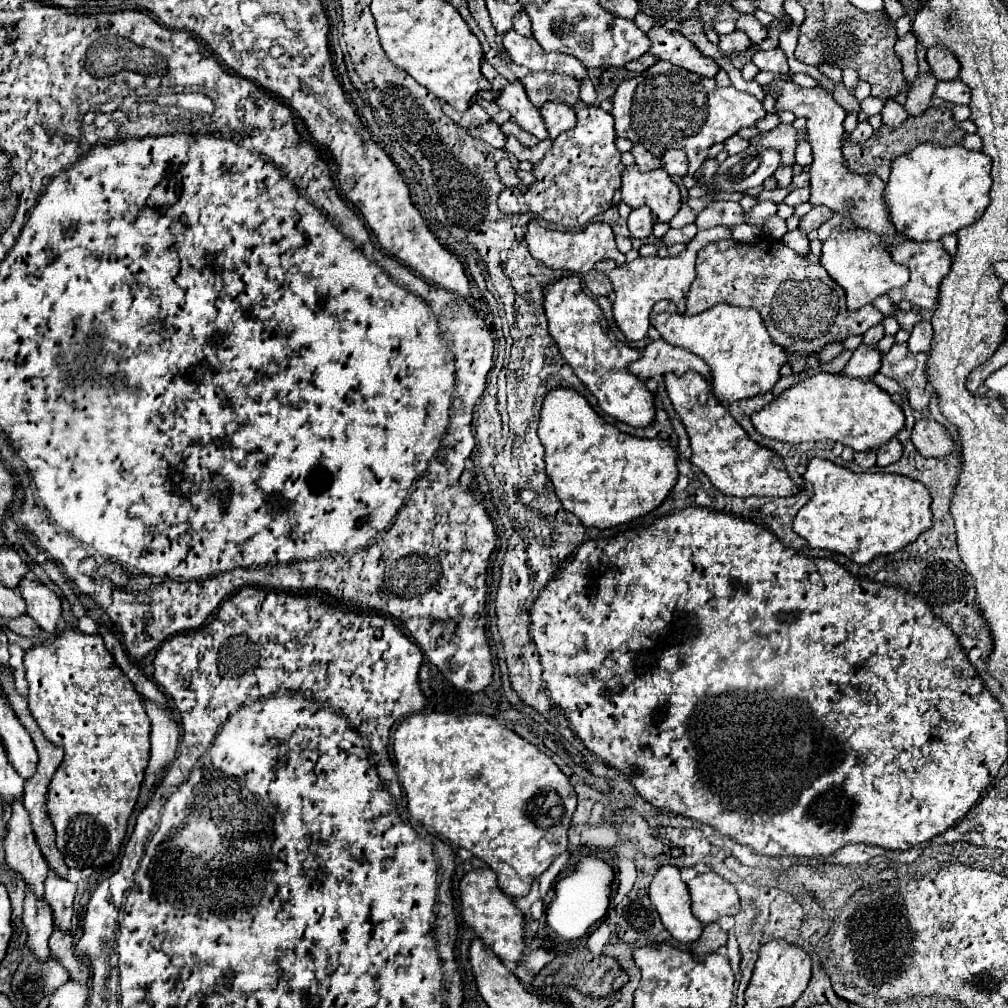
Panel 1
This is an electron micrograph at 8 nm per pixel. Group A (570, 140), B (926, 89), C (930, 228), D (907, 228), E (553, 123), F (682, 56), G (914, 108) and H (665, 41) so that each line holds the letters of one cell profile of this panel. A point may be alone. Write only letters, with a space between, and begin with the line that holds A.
A
B G
C D
E
F H

